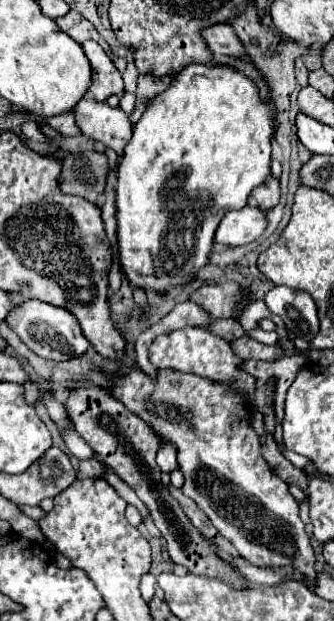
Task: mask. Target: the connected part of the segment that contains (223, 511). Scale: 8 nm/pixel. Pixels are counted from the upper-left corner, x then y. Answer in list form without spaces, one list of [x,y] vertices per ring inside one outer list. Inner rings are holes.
[[[139,366],[129,370],[125,378],[117,384],[113,390],[113,398],[121,400],[131,412],[139,414],[161,438],[171,440],[177,444],[177,462],[185,476],[183,494],[193,498],[199,508],[209,516],[213,526],[219,530],[221,536],[225,536],[233,546],[239,550],[239,554],[253,566],[259,568],[285,568],[287,564],[297,570],[305,584],[315,584],[315,556],[311,548],[311,540],[305,532],[305,524],[299,518],[299,504],[293,500],[293,496],[287,490],[287,484],[279,480],[267,466],[267,462],[261,456],[261,444],[259,436],[253,432],[249,424],[249,410],[247,404],[241,402],[237,394],[231,394],[225,390],[225,386],[219,386],[211,380],[193,376],[193,374],[177,374],[173,370],[159,370],[157,382],[149,380]],[[143,402],[169,402],[181,408],[185,418],[189,418],[195,424],[195,430],[189,430],[185,426],[169,424],[165,420],[155,418],[143,408]]]

